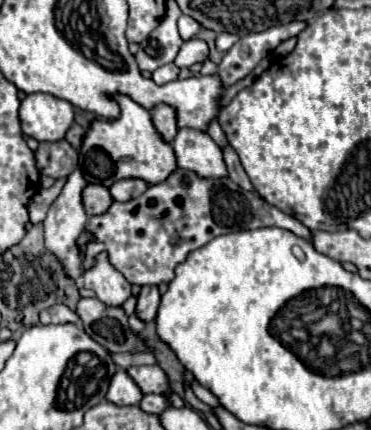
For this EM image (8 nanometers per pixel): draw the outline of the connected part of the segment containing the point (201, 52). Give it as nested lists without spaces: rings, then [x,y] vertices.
[[[189,40],[189,42],[183,42],[183,48],[179,50],[179,56],[175,58],[175,64],[179,68],[189,68],[191,64],[197,64],[197,62],[205,62],[209,60],[209,48],[203,40]]]

